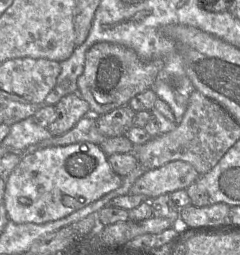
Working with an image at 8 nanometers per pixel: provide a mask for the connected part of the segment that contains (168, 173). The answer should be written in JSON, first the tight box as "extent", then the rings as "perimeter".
{"extent":[129,161,199,199],"perimeter":[[[172,161],[144,173],[133,184],[129,194],[145,195],[154,199],[177,190],[186,190],[198,180],[199,176],[191,164],[184,161]]]}

